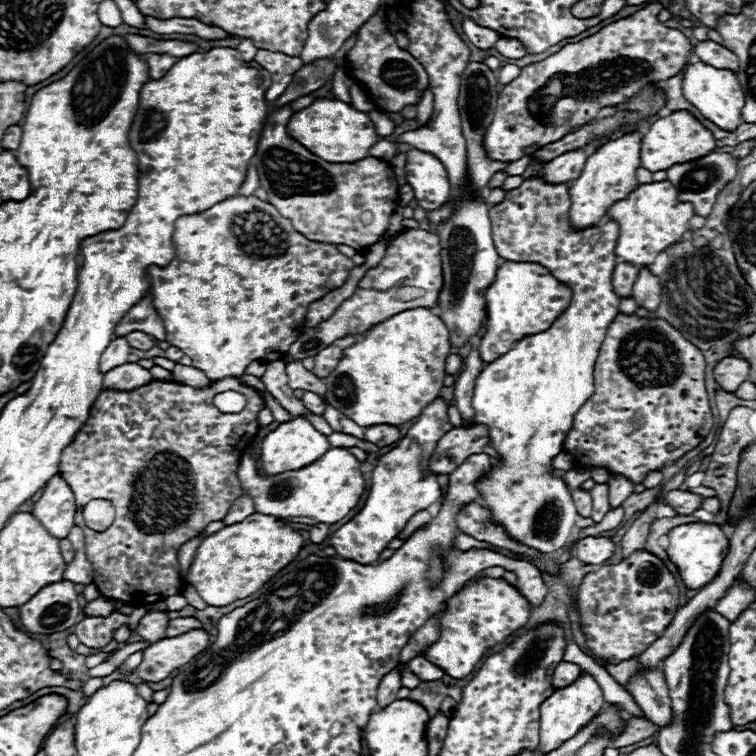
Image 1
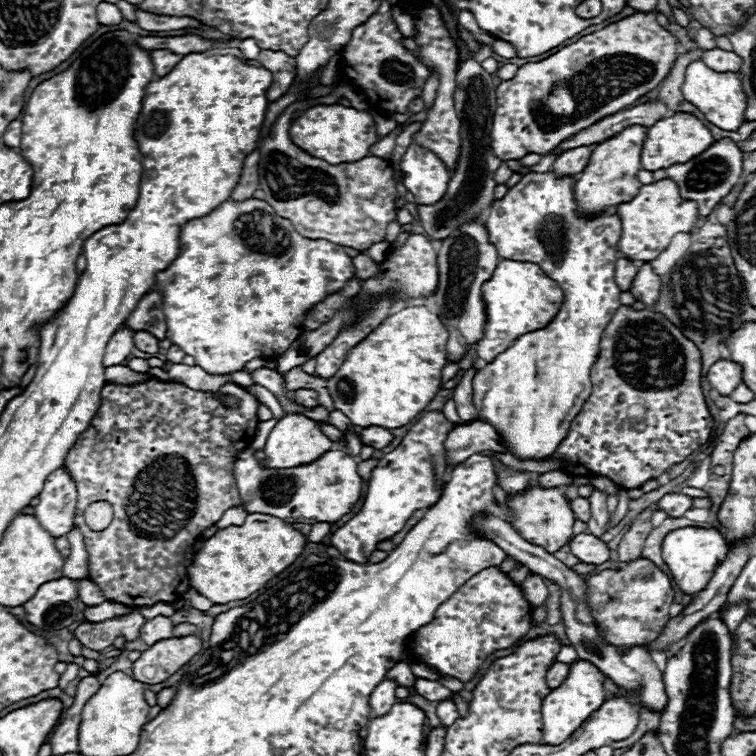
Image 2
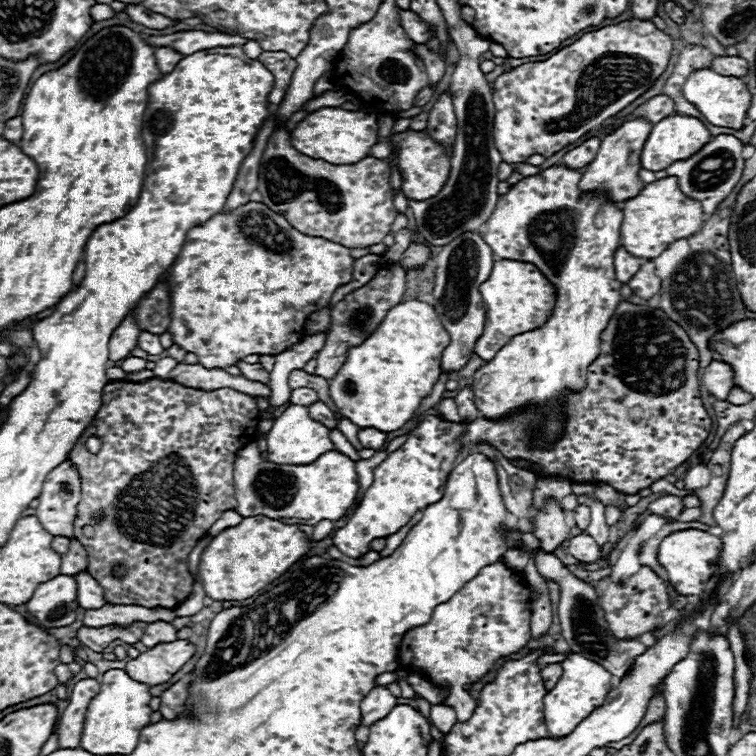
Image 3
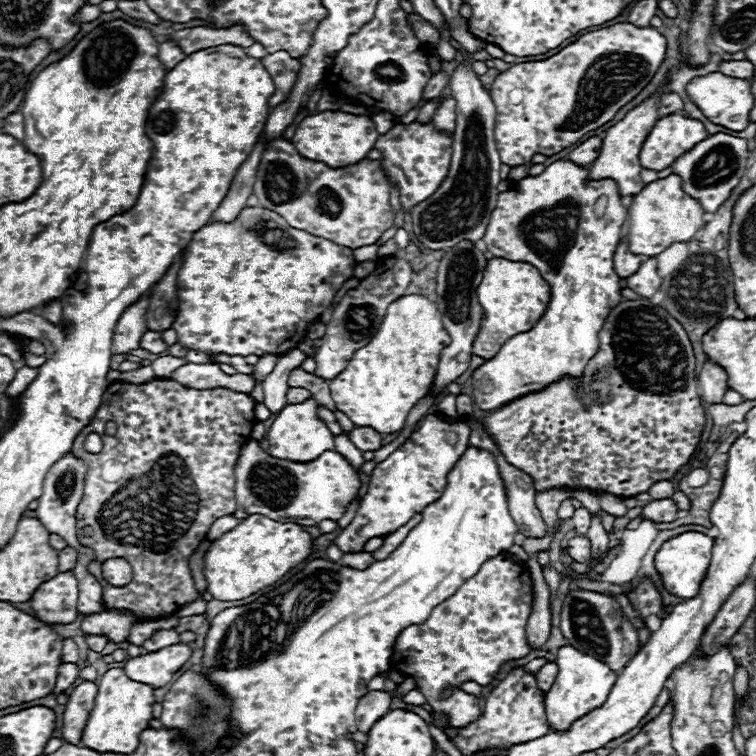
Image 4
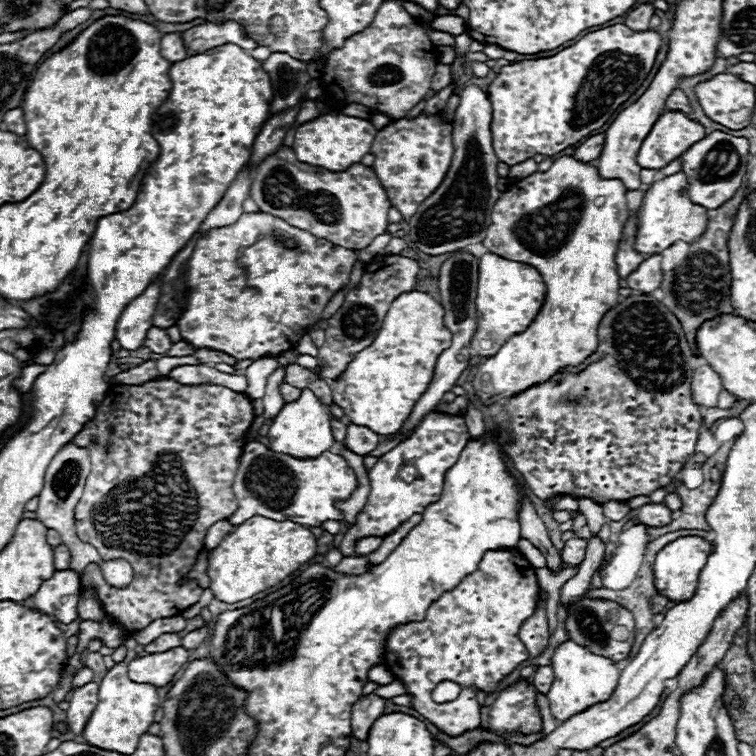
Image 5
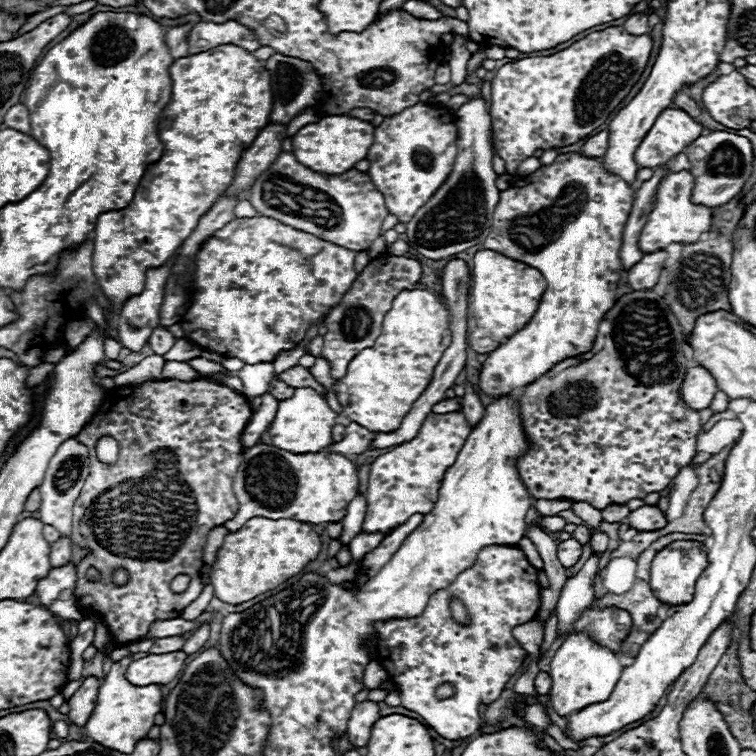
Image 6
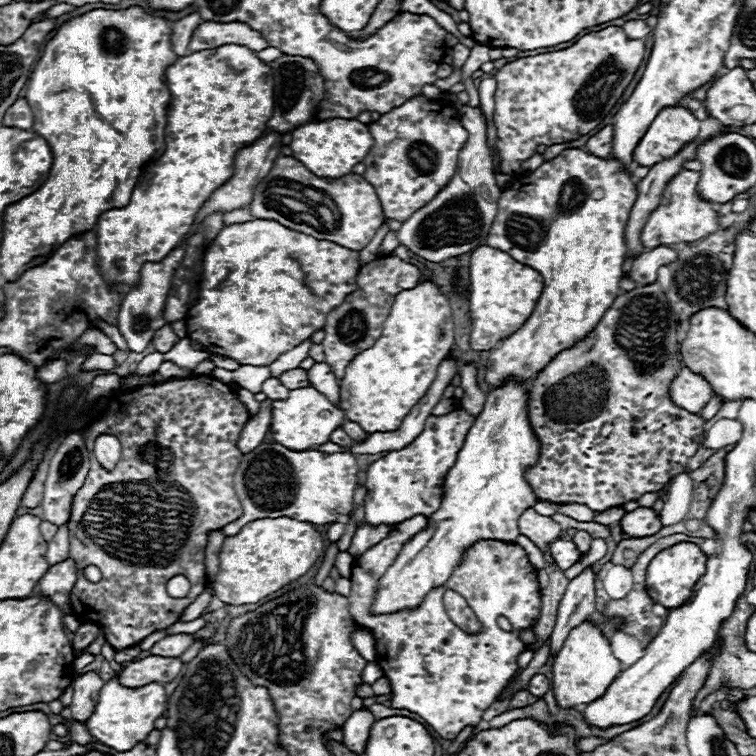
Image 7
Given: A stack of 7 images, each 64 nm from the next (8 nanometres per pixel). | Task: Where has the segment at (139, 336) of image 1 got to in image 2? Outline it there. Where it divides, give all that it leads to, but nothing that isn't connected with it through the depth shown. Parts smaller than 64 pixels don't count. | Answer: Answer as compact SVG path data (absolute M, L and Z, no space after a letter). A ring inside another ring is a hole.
M138 330L138 332L134 334L134 346L136 346L138 350L150 352L150 354L160 352L160 342L158 342L158 338L154 338L152 334L142 332L142 330Z

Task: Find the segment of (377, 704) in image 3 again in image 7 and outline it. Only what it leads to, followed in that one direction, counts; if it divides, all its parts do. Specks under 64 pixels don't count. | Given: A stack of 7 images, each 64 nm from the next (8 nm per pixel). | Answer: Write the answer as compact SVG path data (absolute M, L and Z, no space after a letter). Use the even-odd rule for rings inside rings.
M360 708L360 710L352 712L352 716L346 720L346 724L342 728L344 746L356 754L362 754L366 750L366 742L370 738L372 724L374 724L374 716L368 708Z

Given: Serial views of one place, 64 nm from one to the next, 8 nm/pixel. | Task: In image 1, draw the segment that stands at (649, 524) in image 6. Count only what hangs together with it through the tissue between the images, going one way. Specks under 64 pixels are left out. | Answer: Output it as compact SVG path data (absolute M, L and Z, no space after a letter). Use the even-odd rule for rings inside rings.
M674 490L666 494L666 504L672 506L678 514L692 514L694 510L700 508L704 496L692 494L692 492L684 492L684 490Z

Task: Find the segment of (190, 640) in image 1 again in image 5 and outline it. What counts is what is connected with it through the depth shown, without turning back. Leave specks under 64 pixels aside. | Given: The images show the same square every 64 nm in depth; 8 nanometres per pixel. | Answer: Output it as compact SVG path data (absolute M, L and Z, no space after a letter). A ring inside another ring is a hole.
M178 646L166 652L134 658L128 664L128 678L132 682L152 684L158 688L166 686L168 682L172 682L174 674L182 668L182 664L188 662L188 656L190 656L190 650L186 650L184 646Z

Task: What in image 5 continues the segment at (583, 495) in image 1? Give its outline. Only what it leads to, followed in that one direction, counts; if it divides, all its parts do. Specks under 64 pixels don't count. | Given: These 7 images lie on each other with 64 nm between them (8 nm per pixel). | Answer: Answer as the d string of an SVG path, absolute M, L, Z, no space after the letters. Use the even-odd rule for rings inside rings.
M576 514L576 518L574 518L574 532L576 532L576 536L578 538L590 538L590 528L588 528L588 524L586 524L586 518L584 518L584 514Z

